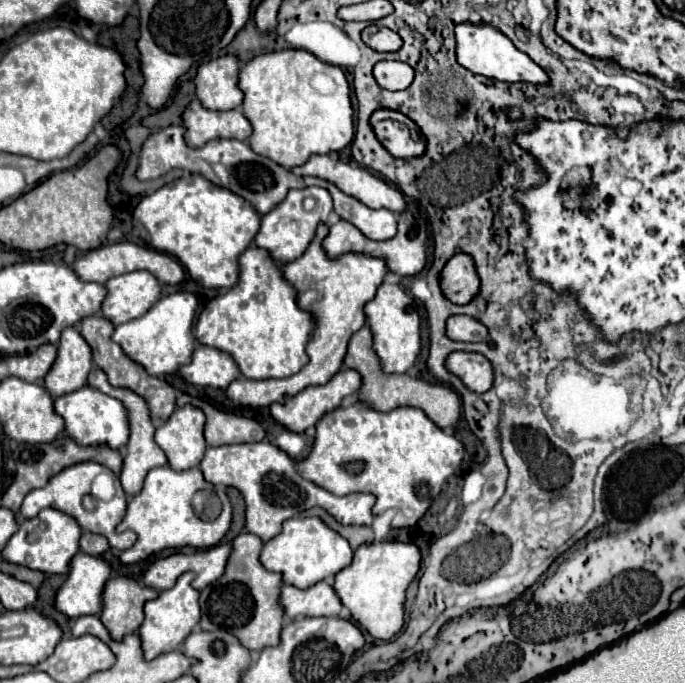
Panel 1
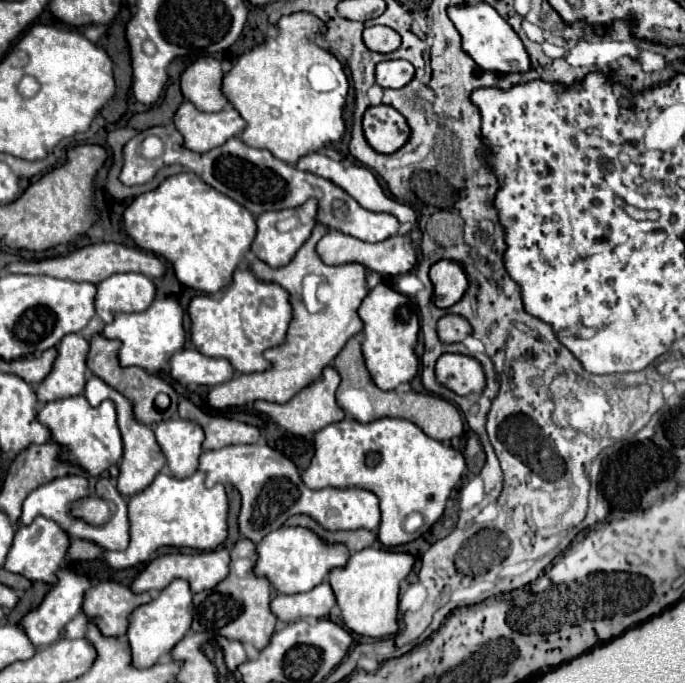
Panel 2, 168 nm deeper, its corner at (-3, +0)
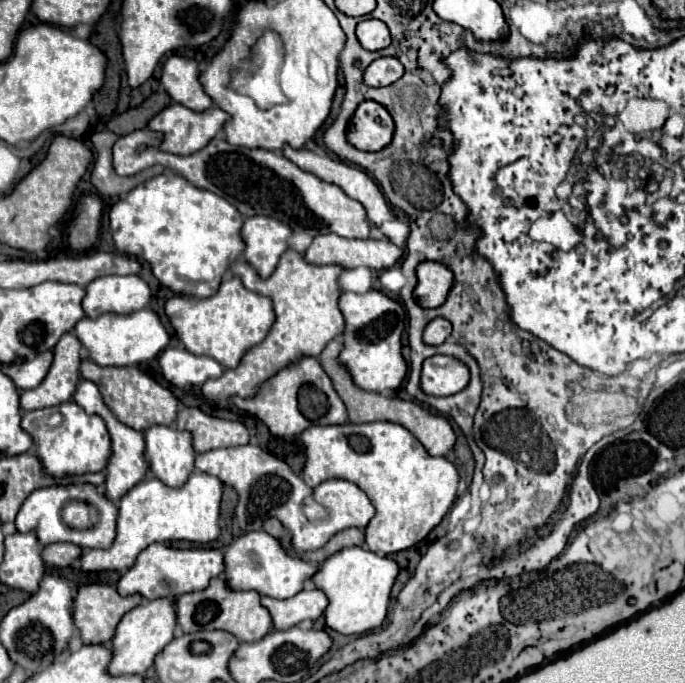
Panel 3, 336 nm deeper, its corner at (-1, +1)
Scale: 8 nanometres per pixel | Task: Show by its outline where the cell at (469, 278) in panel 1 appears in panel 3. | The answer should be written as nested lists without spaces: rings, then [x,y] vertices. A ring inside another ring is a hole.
[[[421,262],[421,266],[417,266],[417,278],[417,304],[423,308],[441,306],[449,296],[449,286],[453,286],[453,272],[439,262]]]

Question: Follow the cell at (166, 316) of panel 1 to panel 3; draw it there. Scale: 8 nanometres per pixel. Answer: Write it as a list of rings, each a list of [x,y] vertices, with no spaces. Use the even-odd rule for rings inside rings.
[[[151,308],[131,314],[101,314],[99,318],[83,318],[75,326],[75,334],[89,350],[89,358],[99,366],[131,366],[155,360],[171,340],[161,318]]]

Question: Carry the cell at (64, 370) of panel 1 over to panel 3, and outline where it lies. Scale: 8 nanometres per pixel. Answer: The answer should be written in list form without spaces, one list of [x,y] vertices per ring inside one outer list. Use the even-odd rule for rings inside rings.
[[[67,332],[61,336],[53,352],[55,358],[45,380],[37,388],[21,392],[23,410],[59,406],[73,398],[73,390],[77,390],[77,382],[79,382],[81,342],[75,334]]]

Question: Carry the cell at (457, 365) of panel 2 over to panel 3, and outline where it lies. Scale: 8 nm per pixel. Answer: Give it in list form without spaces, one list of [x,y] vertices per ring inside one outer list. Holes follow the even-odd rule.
[[[433,356],[423,362],[421,388],[431,396],[451,396],[469,384],[469,368],[449,356]]]

